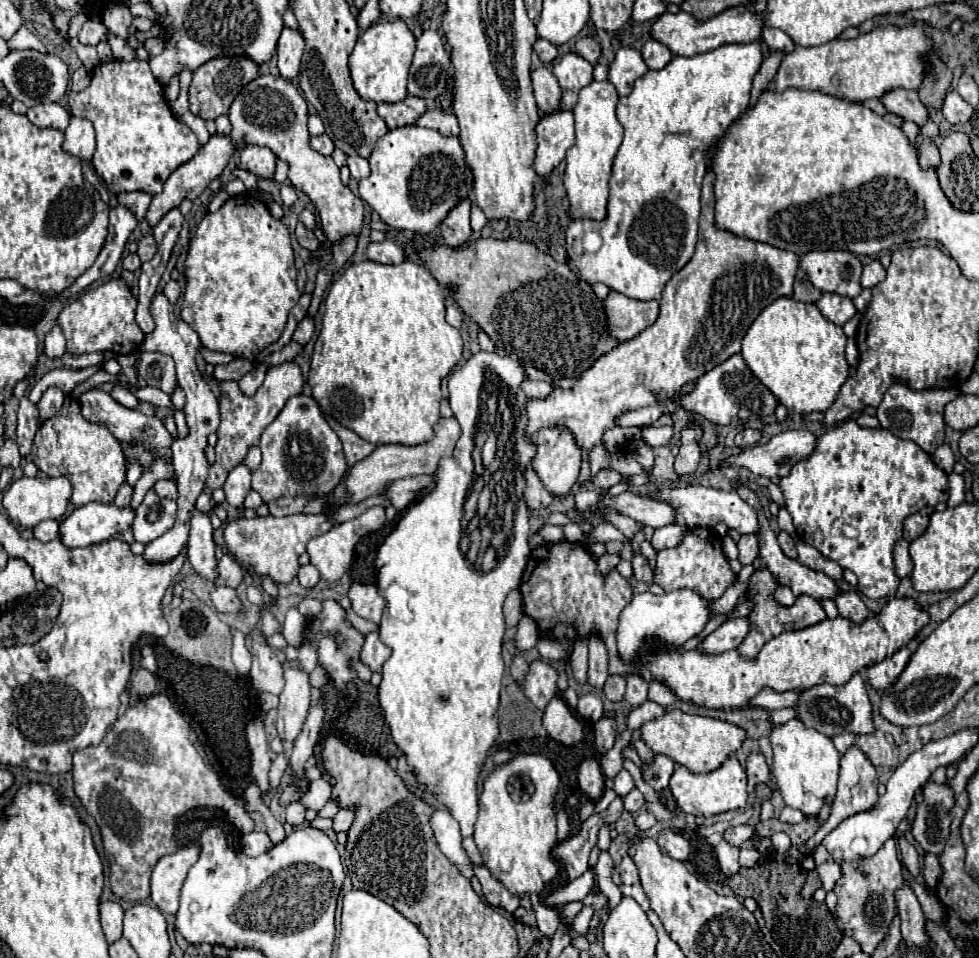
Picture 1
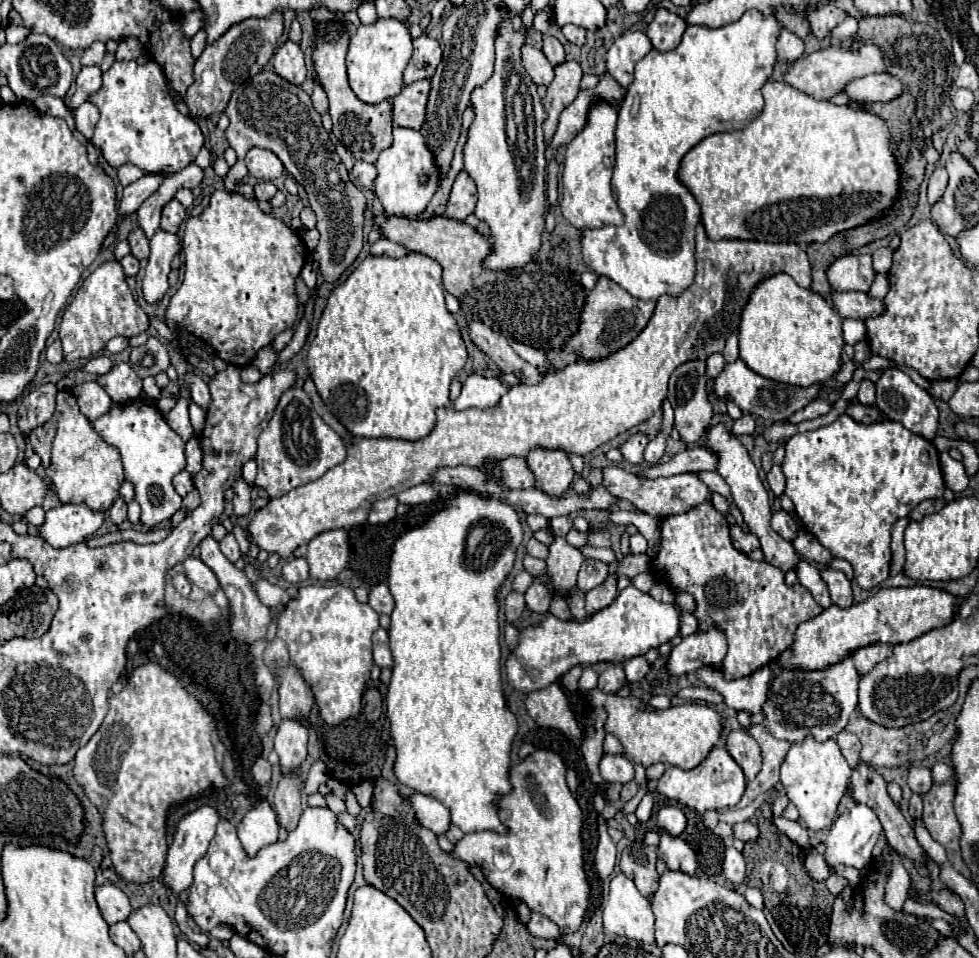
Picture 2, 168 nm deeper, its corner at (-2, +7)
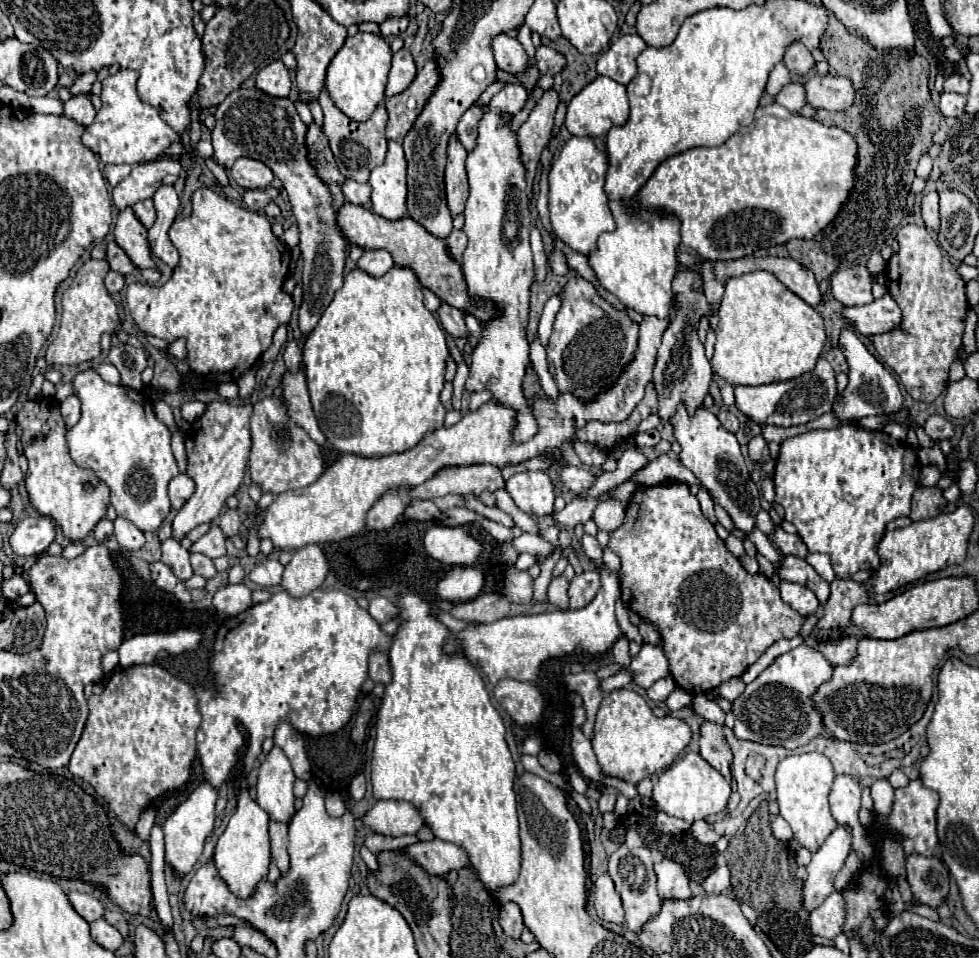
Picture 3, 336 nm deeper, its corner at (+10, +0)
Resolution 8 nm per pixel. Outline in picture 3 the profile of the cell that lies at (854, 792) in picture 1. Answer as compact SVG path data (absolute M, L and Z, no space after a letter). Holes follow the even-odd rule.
M910 855L906 859L906 873L910 889L916 901L922 905L938 909L940 903L948 897L950 875L938 857Z

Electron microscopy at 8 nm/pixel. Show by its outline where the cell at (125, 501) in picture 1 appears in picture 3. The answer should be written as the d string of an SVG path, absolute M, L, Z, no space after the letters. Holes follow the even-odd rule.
M102 519L98 525L96 525L96 529L94 529L94 537L102 543L102 541L106 541L110 535L112 535L112 531L114 531L114 527L112 527L112 521L110 519Z

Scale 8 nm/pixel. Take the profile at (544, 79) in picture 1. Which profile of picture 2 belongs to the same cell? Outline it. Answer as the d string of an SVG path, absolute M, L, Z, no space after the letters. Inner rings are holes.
M528 44L522 48L522 64L524 64L528 76L532 76L532 82L536 86L548 86L554 80L552 64L546 60L546 56L540 50L536 50Z

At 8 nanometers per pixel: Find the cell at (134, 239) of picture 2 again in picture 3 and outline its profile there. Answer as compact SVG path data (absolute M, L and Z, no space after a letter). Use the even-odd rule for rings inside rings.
M114 241L106 245L106 261L108 261L108 265L110 265L112 271L118 271L122 275L128 275L128 273L134 271L134 265L128 259L128 255Z

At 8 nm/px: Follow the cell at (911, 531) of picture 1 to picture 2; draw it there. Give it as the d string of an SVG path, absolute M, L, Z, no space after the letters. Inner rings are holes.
M924 500L924 502L920 502L912 512L910 512L910 520L922 520L924 516L928 516L928 514L932 514L932 512L936 512L936 506L934 506L934 500Z

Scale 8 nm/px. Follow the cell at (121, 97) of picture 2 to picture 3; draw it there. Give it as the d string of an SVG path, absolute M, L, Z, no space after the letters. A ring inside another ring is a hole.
M120 69L116 75L102 81L102 109L82 135L82 143L90 147L102 163L138 165L144 161L156 161L172 141L180 141L180 135L160 119L158 111L140 101L136 81L138 71L134 69Z

